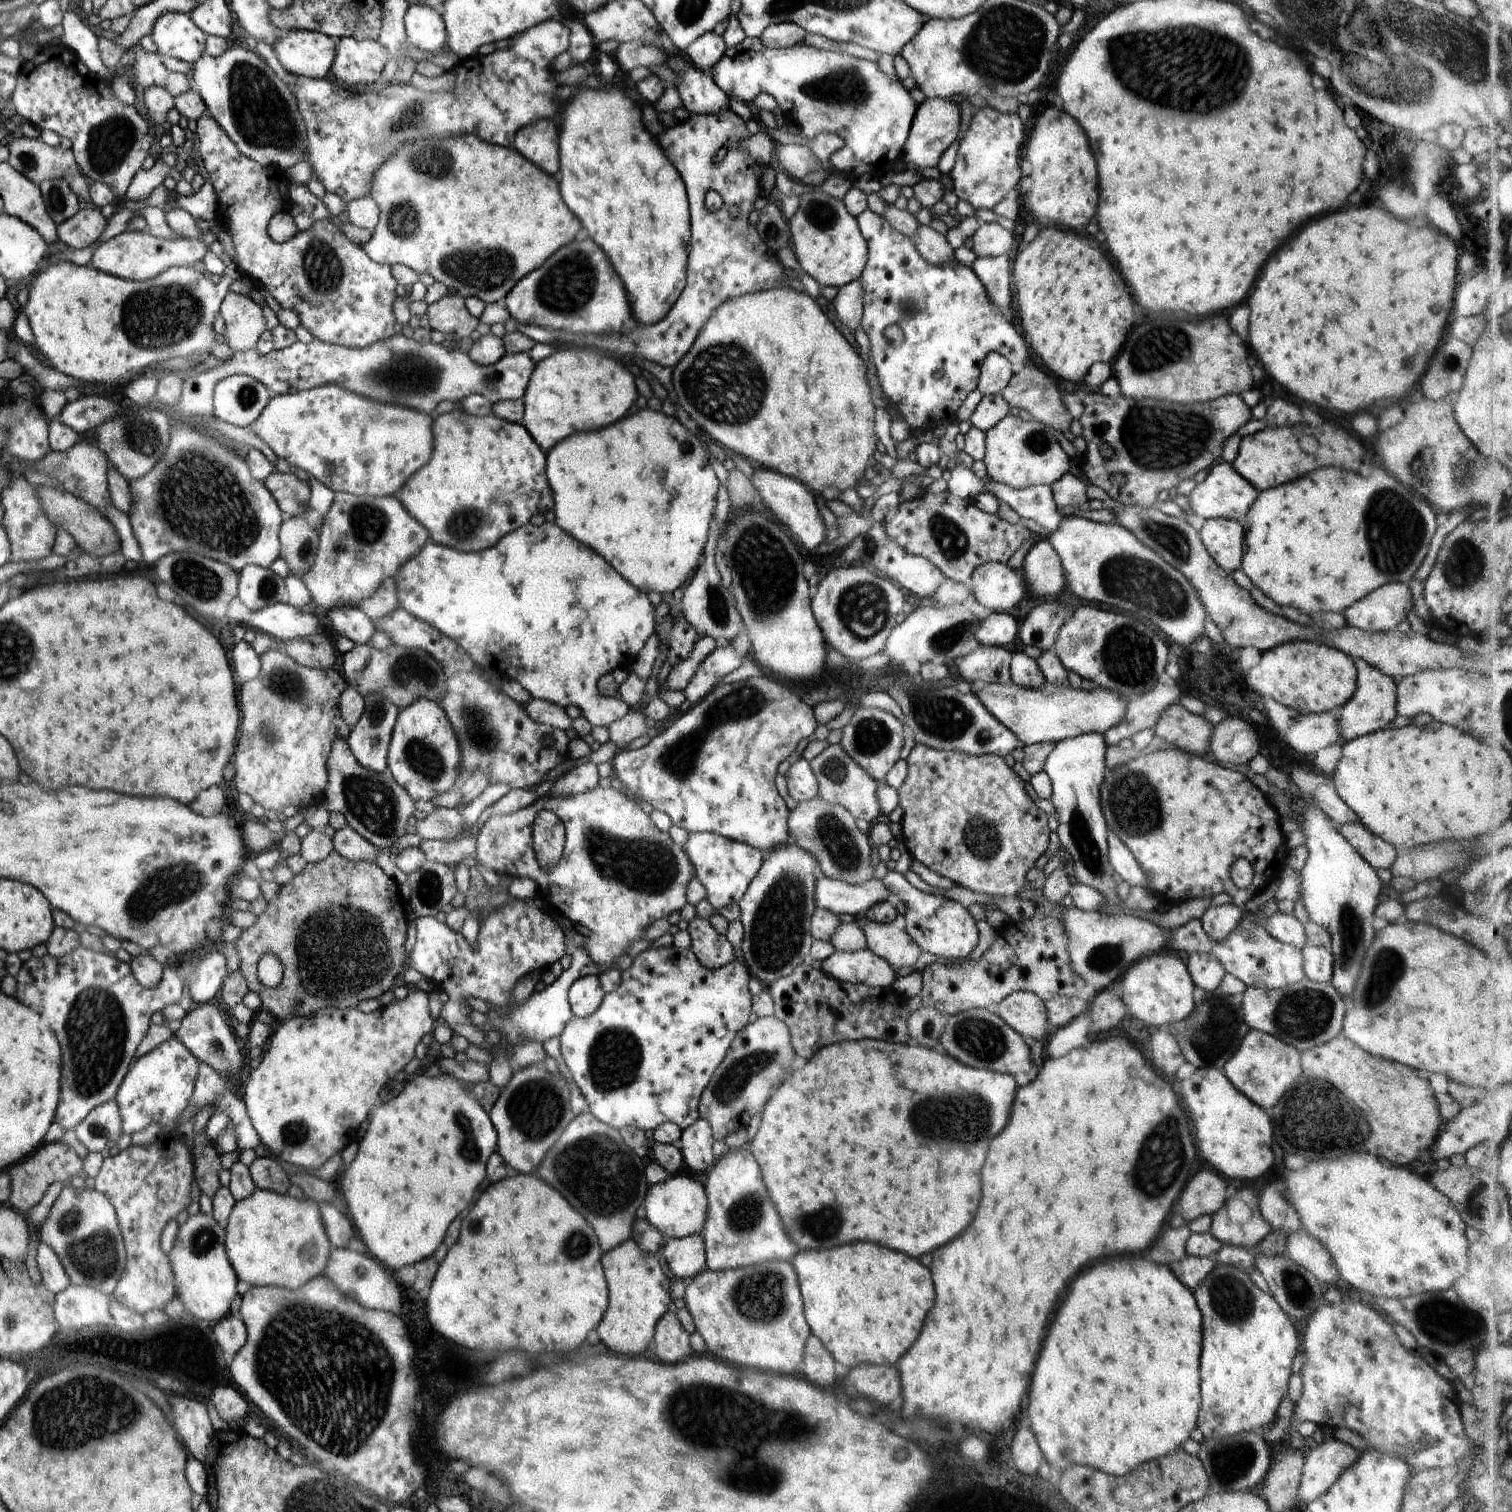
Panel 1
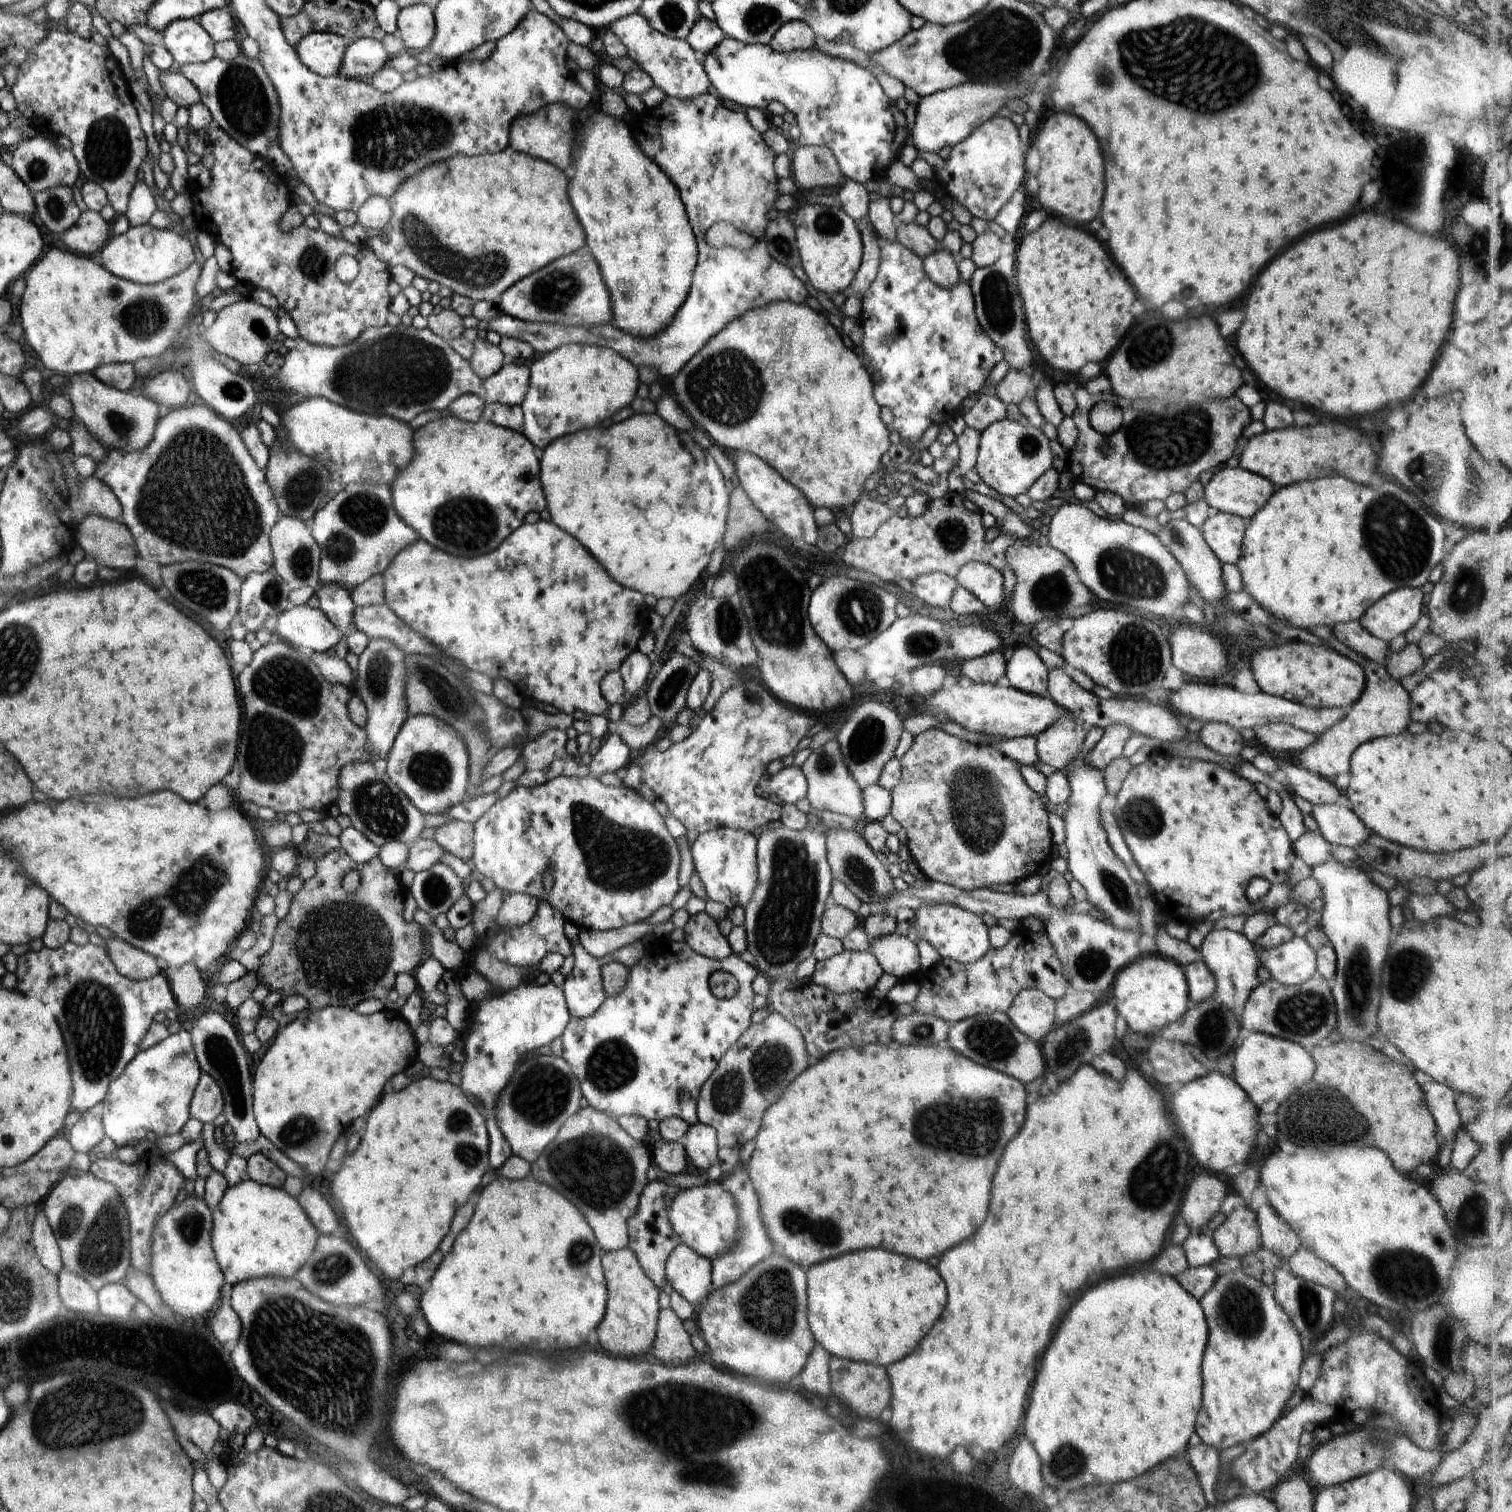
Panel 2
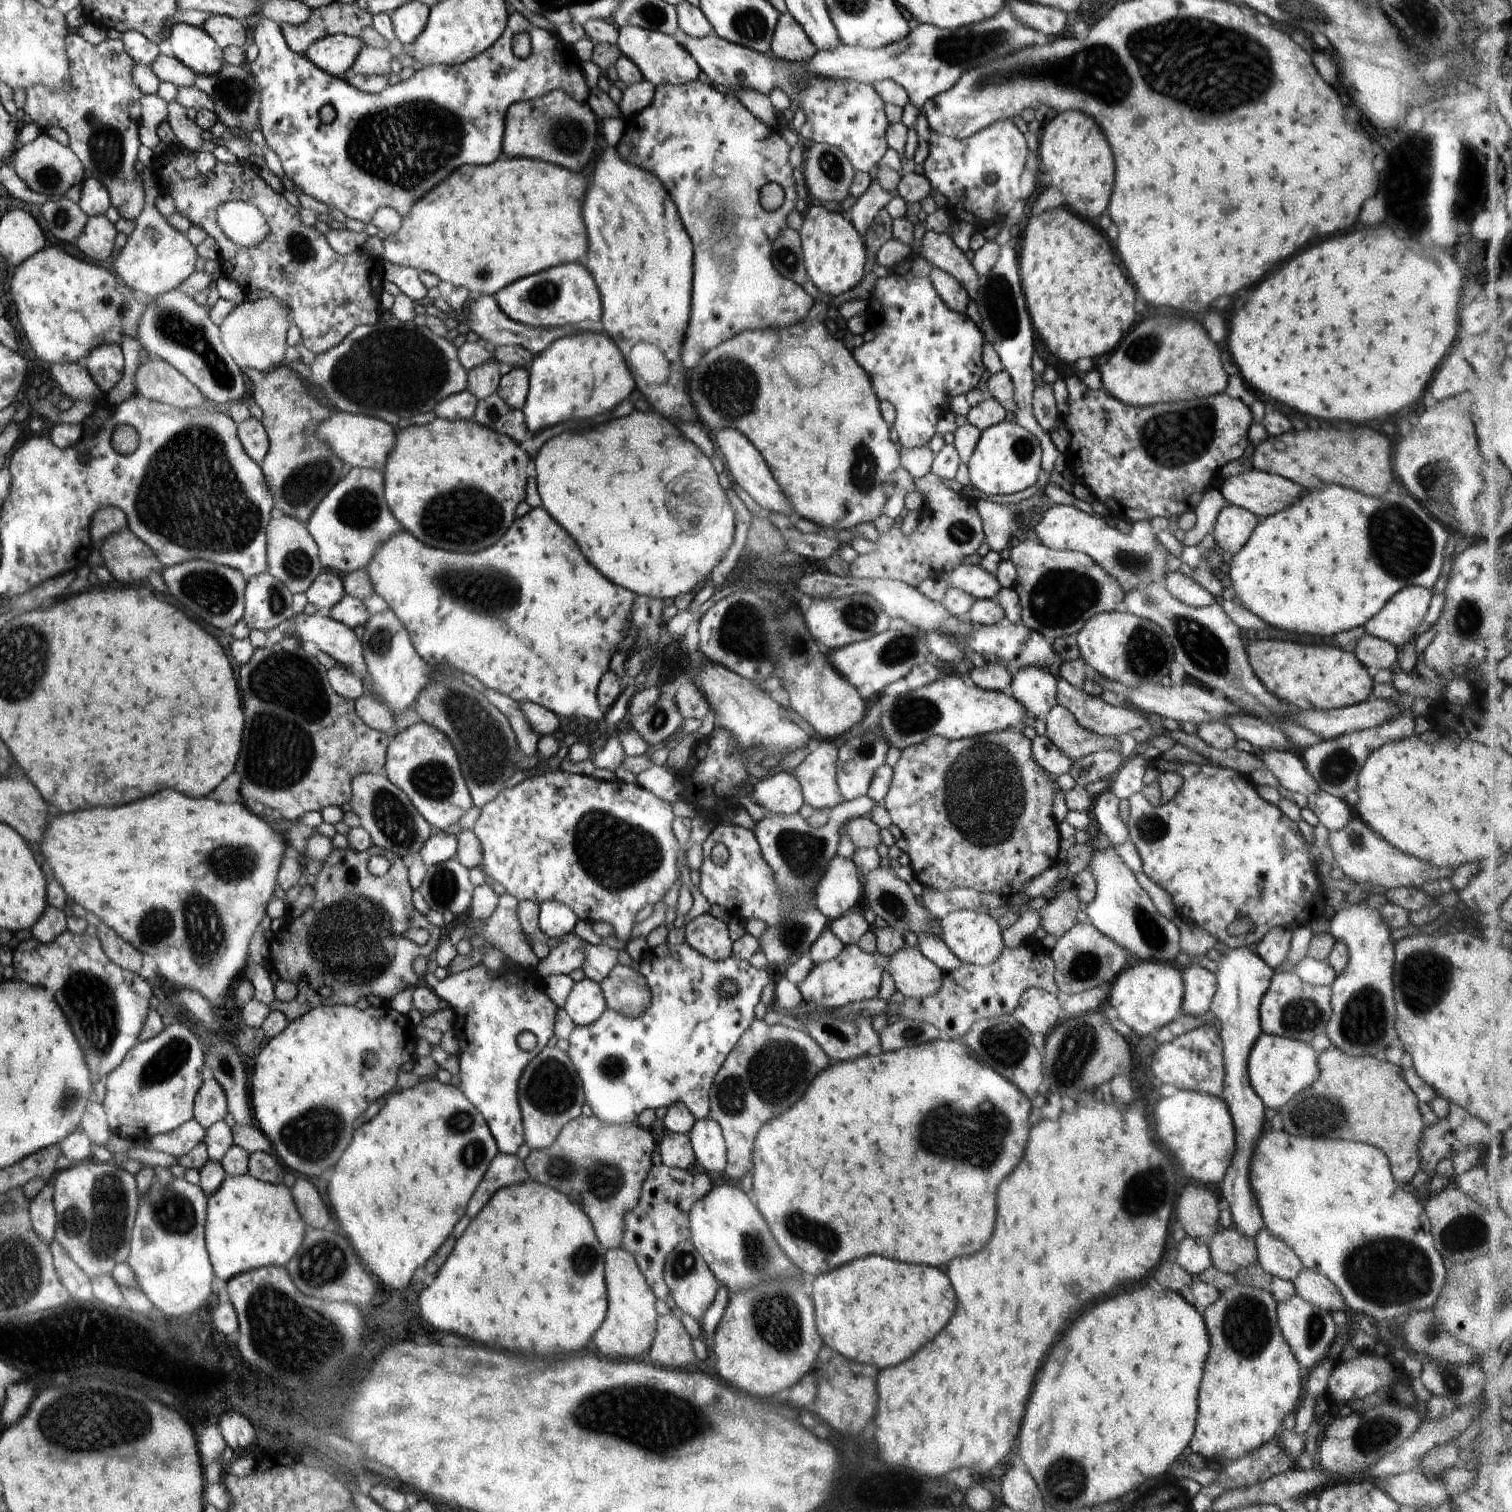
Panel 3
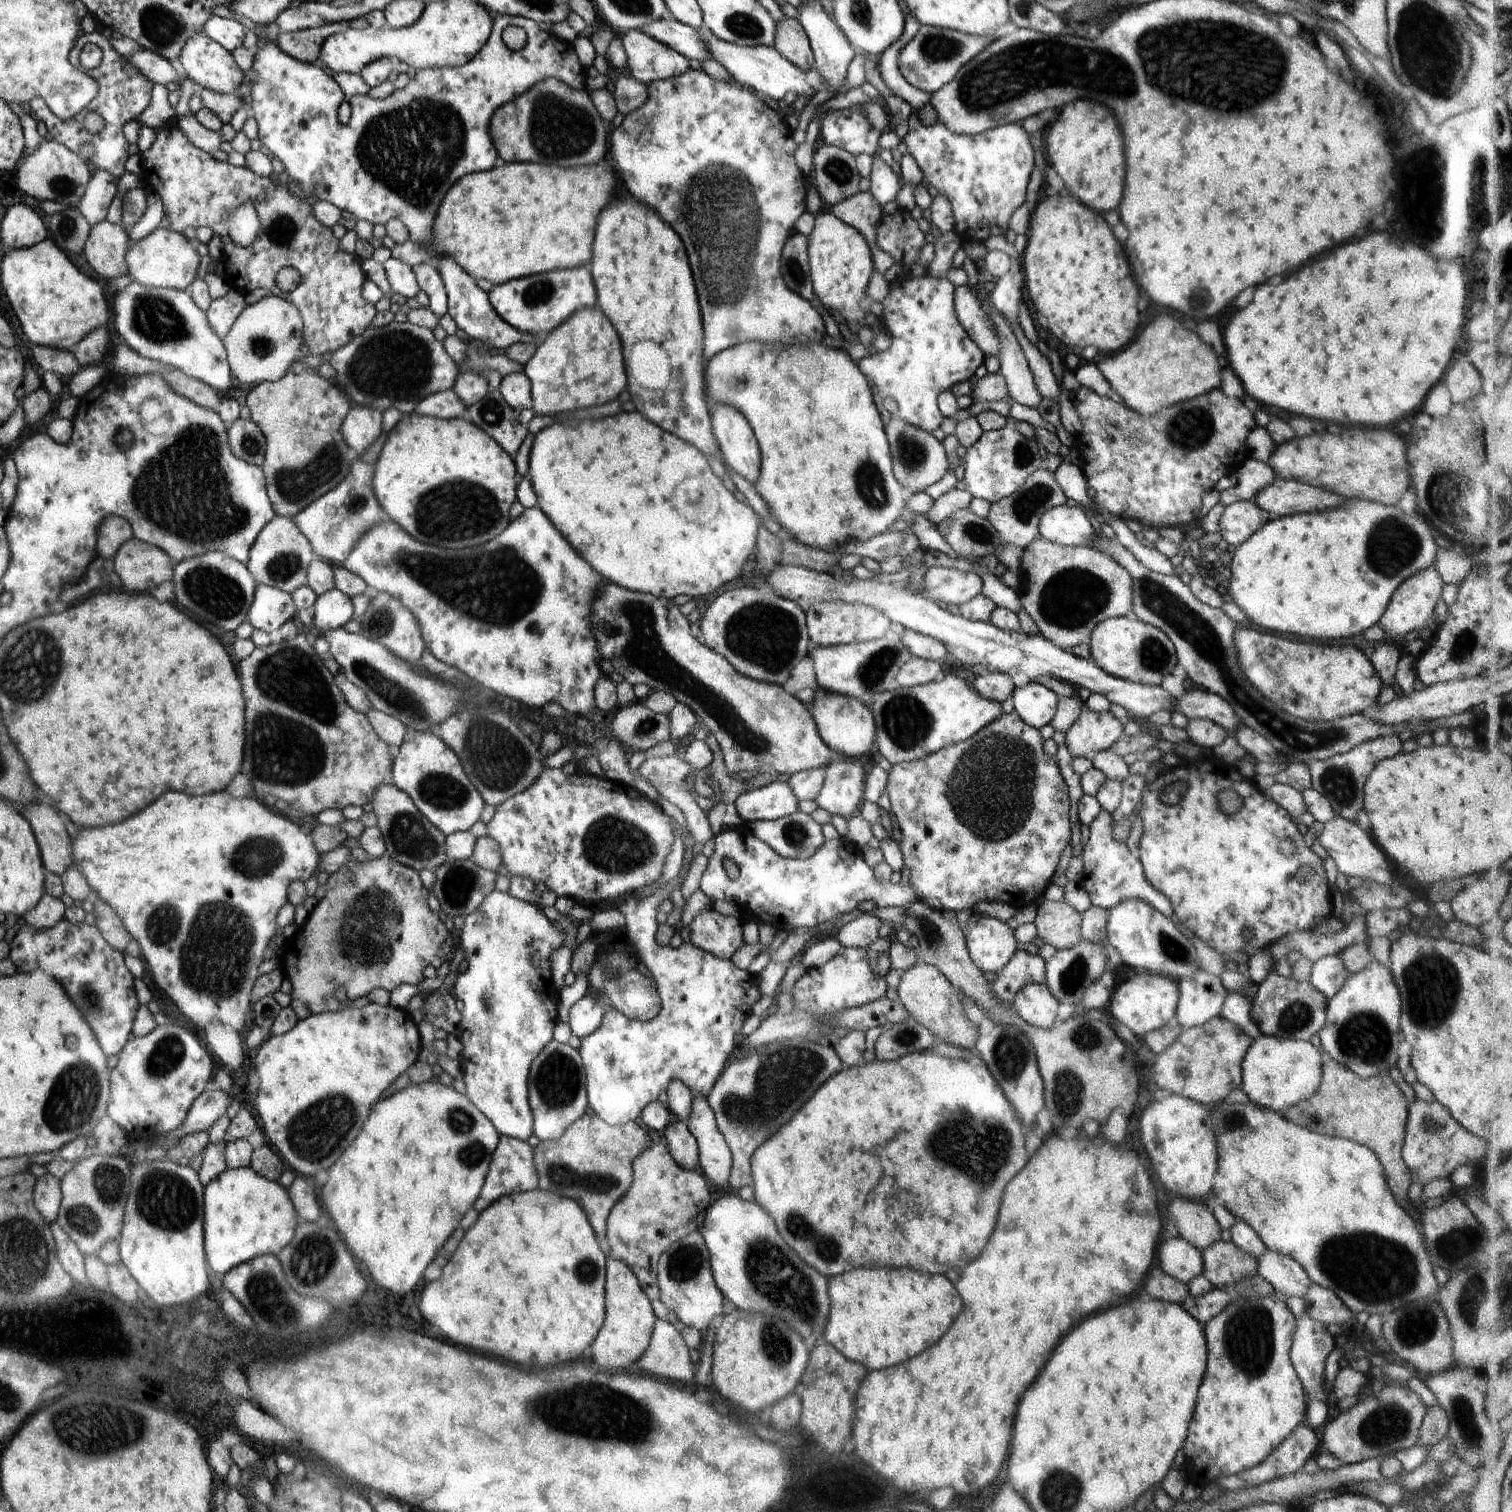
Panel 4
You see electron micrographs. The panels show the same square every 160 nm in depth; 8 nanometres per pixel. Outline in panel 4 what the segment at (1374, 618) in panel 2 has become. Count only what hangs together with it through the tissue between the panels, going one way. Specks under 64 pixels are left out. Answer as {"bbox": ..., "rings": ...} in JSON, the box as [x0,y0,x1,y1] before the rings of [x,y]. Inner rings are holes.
{"bbox":[1378,567,1444,640],"rings":[[[1434,567],[1419,570],[1404,580],[1402,584],[1399,584],[1378,622],[1388,633],[1388,640],[1398,636],[1404,637],[1408,632],[1419,628],[1423,629],[1432,622],[1432,612],[1436,602],[1441,598],[1442,588],[1444,588],[1443,580]]]}

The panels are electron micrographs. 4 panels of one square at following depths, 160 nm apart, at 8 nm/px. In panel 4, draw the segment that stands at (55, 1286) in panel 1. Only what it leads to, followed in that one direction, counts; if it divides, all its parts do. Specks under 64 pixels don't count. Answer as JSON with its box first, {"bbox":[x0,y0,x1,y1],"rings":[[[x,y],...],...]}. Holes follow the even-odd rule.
{"bbox":[33,1171,61,1224],"rings":[[[49,1171],[43,1176],[35,1179],[33,1199],[41,1217],[48,1224],[57,1220],[59,1208],[61,1207],[60,1179]]]}

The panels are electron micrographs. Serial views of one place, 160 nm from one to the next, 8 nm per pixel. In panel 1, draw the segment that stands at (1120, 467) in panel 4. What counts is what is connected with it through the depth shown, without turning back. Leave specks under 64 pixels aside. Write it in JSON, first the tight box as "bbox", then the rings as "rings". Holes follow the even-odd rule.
{"bbox":[1078,393,1252,508],"rings":[[[1100,393],[1081,394],[1084,405],[1082,416],[1078,422],[1082,425],[1082,438],[1087,444],[1083,454],[1083,473],[1089,480],[1089,484],[1099,486],[1114,500],[1125,505],[1138,504],[1142,508],[1150,508],[1158,501],[1156,499],[1156,470],[1170,470],[1174,472],[1181,481],[1188,478],[1200,478],[1216,462],[1221,460],[1224,441],[1238,432],[1252,418],[1251,408],[1246,406],[1240,395],[1230,393],[1218,397],[1216,400],[1205,403],[1178,404],[1171,402],[1160,402],[1160,400],[1134,400],[1122,394],[1114,398]],[[1108,443],[1115,446],[1115,457],[1105,459],[1099,453],[1102,444]],[[1121,473],[1126,477],[1126,484],[1121,487],[1113,485],[1111,475]]]}

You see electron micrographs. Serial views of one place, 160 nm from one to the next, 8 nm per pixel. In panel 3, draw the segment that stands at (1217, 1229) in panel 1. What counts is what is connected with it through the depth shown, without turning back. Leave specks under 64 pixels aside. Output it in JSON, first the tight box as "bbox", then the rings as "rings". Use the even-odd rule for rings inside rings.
{"bbox":[1208,1226,1257,1274],"rings":[[[1233,1226],[1219,1228],[1208,1240],[1212,1267],[1220,1272],[1235,1274],[1241,1268],[1257,1264],[1255,1239],[1244,1236]]]}

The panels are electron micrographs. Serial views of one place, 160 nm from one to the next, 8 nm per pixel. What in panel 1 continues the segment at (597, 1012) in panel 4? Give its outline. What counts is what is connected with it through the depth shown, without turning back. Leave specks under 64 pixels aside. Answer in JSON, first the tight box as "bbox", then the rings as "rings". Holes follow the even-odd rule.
{"bbox":[567,975,605,1018],"rings":[[[586,975],[570,985],[567,997],[573,1014],[586,1018],[598,1010],[605,995],[599,975]]]}

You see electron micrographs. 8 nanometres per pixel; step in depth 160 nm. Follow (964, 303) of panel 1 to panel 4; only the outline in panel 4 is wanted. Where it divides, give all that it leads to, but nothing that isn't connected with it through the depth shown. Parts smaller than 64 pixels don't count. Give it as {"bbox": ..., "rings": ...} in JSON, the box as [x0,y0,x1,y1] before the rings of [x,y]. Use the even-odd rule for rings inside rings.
{"bbox":[856,271,985,432],"rings":[[[928,271],[922,278],[911,278],[911,276],[902,275],[899,279],[889,283],[890,292],[888,293],[887,299],[883,300],[883,305],[885,308],[885,315],[882,316],[884,319],[884,324],[886,324],[886,329],[890,334],[892,334],[892,346],[889,347],[886,351],[873,351],[872,355],[869,358],[863,358],[859,361],[856,361],[857,367],[860,369],[860,372],[870,380],[870,384],[875,384],[878,387],[878,392],[882,399],[884,397],[892,397],[894,400],[897,400],[899,406],[899,416],[904,422],[911,424],[913,427],[921,428],[926,432],[932,432],[936,428],[940,428],[941,422],[943,419],[942,413],[938,409],[936,399],[938,394],[944,390],[952,388],[957,382],[966,382],[970,380],[970,377],[976,372],[978,366],[984,363],[985,354],[978,348],[978,345],[968,336],[968,333],[964,330],[964,327],[960,324],[958,320],[955,308],[954,308],[954,291],[955,286],[952,285],[952,282],[948,281],[946,276],[940,277],[931,277],[928,274]]]}

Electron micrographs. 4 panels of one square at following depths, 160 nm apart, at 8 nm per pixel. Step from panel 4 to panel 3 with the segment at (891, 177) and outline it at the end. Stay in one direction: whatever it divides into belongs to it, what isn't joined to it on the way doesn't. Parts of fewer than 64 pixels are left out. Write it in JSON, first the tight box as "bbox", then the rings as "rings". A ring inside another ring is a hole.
{"bbox":[849,179,892,242],"rings":[[[875,179],[871,181],[867,191],[860,198],[857,198],[854,206],[849,208],[850,221],[861,234],[864,242],[866,229],[890,200],[892,200],[890,191],[884,190]]]}

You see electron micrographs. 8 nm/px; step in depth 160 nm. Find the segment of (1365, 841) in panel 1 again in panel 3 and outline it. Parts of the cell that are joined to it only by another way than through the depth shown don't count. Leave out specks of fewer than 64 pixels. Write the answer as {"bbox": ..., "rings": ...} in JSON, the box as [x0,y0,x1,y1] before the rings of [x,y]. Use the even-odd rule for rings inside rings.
{"bbox":[1307,790,1355,831],"rings":[[[1320,790],[1307,797],[1307,807],[1329,831],[1346,826],[1355,816],[1354,810],[1344,799]]]}

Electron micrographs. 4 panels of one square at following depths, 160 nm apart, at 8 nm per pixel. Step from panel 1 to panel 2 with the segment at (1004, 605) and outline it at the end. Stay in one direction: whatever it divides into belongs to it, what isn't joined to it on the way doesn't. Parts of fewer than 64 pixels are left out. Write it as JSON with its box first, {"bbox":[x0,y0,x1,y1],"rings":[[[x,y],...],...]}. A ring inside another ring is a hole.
{"bbox":[955,561,1004,609],"rings":[[[978,561],[966,563],[960,567],[955,579],[990,609],[998,609],[1004,602],[1004,579],[993,566]]]}

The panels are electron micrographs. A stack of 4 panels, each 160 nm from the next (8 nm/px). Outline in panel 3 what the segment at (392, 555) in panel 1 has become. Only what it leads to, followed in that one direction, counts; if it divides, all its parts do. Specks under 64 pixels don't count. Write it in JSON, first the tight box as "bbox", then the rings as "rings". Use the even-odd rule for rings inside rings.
{"bbox":[305,468,404,575],"rings":[[[351,468],[344,478],[341,478],[334,488],[320,501],[314,512],[305,523],[306,530],[316,541],[319,548],[319,559],[324,570],[347,575],[355,570],[364,570],[365,566],[373,559],[377,548],[391,536],[404,531],[403,526],[390,512],[384,496],[384,481],[382,472],[376,469]]]}

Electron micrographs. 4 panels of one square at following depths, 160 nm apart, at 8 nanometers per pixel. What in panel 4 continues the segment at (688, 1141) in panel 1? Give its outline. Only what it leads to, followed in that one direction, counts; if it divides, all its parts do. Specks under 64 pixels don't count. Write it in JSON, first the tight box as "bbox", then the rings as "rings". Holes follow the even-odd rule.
{"bbox":[685,1097,732,1187],"rings":[[[692,1097],[690,1116],[685,1125],[699,1146],[699,1171],[710,1186],[727,1187],[732,1170],[731,1150],[718,1130],[714,1111],[703,1097]]]}

